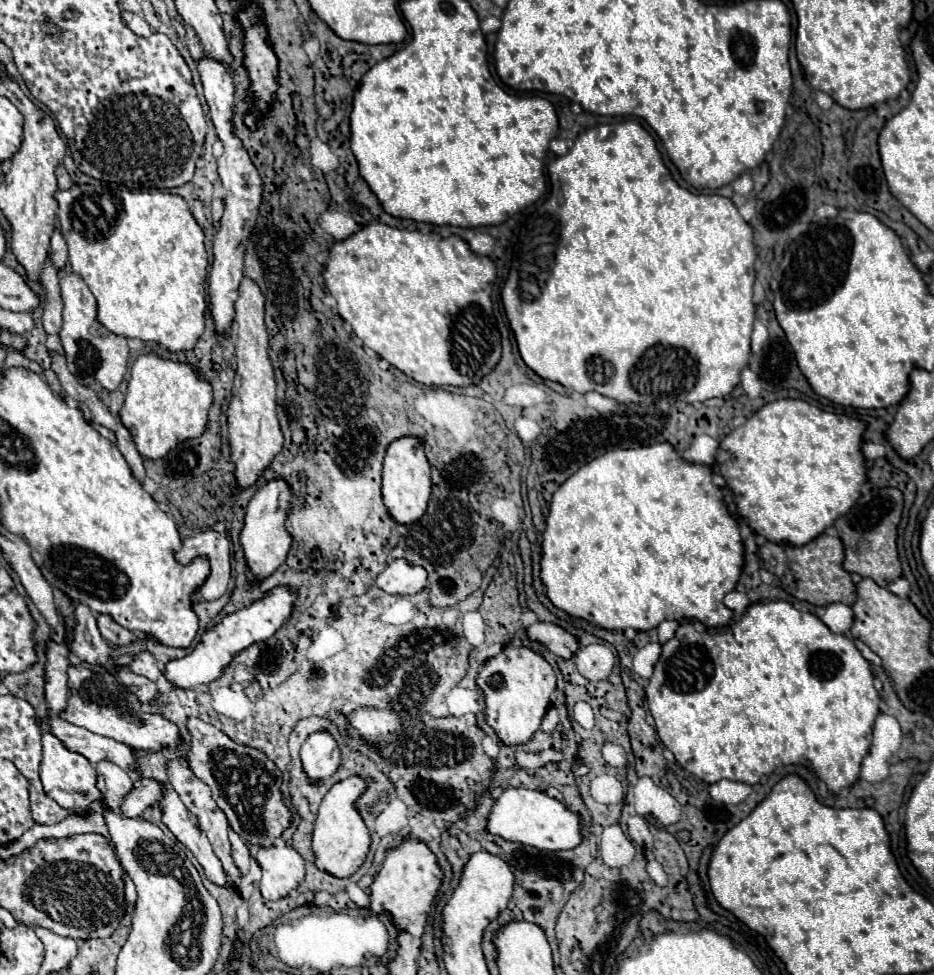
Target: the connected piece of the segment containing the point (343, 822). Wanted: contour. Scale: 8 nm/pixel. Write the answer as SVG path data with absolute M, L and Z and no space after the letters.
M351 776L339 784L335 784L319 806L313 840L311 840L311 850L315 854L315 866L323 872L329 872L335 878L353 876L357 872L357 868L365 862L365 856L369 852L369 844L371 844L369 830L355 810L355 800L359 798L359 794L365 788L367 788L367 782L363 778Z

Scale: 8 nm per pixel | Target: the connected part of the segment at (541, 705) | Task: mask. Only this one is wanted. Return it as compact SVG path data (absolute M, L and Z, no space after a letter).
M505 648L481 666L477 686L485 698L487 724L495 730L497 738L505 746L521 746L527 744L539 730L539 724L551 706L555 672L541 656L527 648Z

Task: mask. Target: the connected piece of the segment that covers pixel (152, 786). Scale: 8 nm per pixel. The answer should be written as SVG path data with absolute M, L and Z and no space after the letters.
M139 778L135 780L131 792L125 796L121 804L121 816L139 818L147 808L151 808L161 798L161 784L157 780Z

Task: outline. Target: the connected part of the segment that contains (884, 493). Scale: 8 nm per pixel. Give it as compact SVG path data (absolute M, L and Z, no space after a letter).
M871 488L855 502L853 510L835 520L835 528L845 546L843 568L851 574L875 580L879 586L889 586L901 576L901 564L897 558L897 524L903 512L903 494L897 488Z

